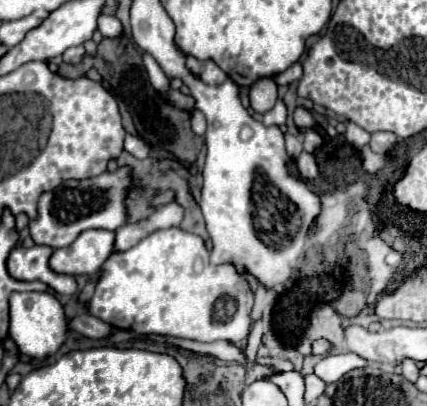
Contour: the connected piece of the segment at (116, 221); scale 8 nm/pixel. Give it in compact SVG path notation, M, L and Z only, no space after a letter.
M117 168L115 172L103 172L95 178L85 180L67 180L61 188L53 192L45 192L39 198L39 216L29 222L31 238L35 244L45 244L51 248L69 246L83 230L101 228L101 230L117 230L125 222L125 206L123 198L127 192L129 170Z

